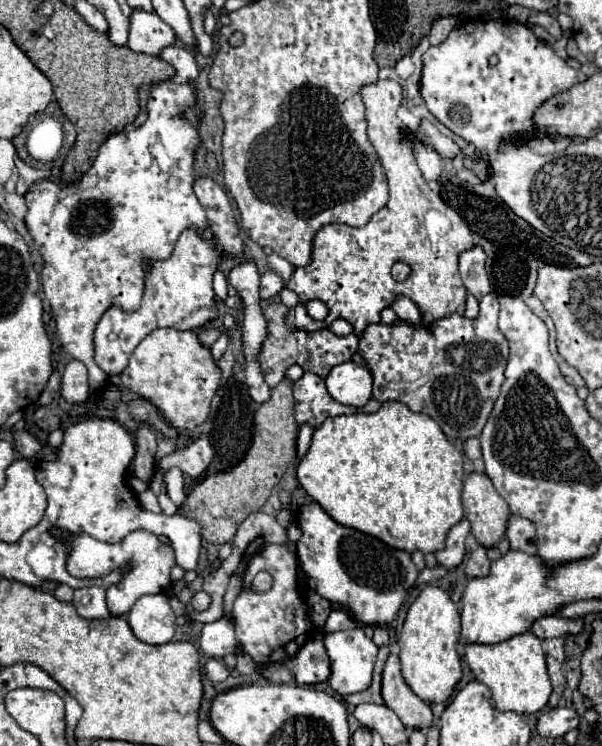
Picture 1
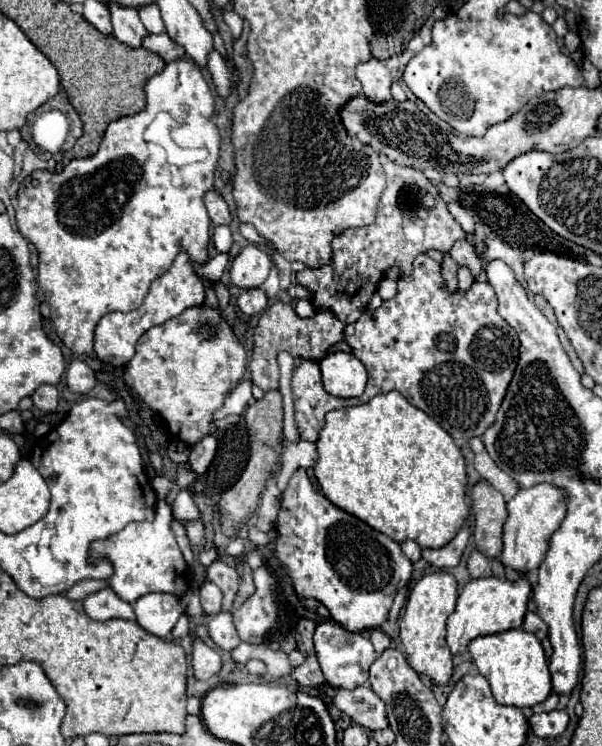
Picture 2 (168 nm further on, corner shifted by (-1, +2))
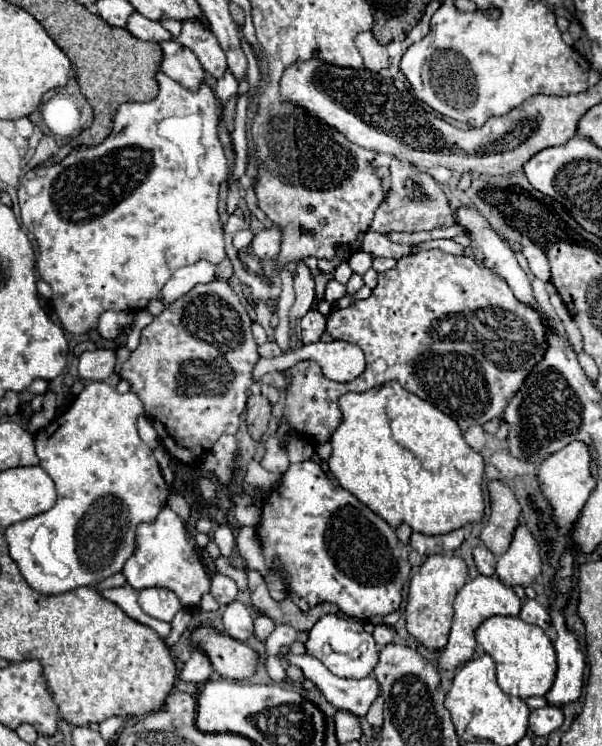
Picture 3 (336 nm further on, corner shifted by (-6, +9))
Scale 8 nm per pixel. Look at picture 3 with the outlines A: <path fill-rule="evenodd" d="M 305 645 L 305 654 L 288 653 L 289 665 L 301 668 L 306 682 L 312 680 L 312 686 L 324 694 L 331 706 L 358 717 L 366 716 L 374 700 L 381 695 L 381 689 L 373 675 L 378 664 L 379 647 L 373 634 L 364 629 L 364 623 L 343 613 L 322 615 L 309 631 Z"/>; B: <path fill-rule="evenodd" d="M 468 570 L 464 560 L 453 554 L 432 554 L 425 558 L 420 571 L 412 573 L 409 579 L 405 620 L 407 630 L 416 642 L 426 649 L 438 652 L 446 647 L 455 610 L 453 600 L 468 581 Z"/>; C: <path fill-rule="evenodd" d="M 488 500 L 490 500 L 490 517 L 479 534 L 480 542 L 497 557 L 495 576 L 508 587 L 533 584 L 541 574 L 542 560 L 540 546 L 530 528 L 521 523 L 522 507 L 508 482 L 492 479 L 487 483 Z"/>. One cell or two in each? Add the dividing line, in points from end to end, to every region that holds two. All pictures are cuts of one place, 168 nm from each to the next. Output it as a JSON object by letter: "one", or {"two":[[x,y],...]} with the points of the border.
{"A":{"two":[[306,653],[317,657],[336,675],[353,678],[372,675]]},"B":"one","C":{"two":[[520,522],[514,528],[509,545],[497,557]]}}

